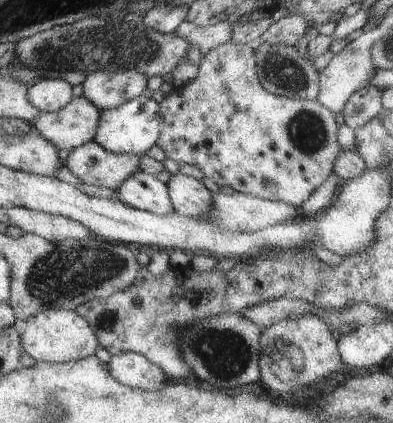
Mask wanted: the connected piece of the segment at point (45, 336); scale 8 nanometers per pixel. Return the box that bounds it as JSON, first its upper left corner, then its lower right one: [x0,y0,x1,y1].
[22,309,99,363]

